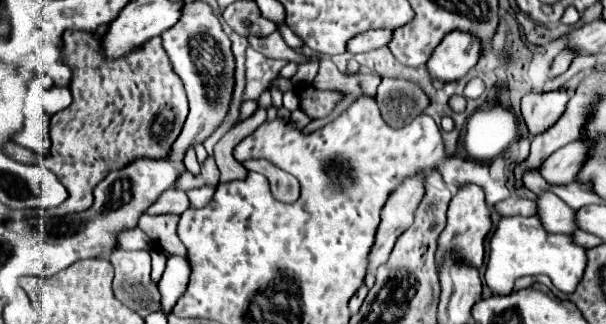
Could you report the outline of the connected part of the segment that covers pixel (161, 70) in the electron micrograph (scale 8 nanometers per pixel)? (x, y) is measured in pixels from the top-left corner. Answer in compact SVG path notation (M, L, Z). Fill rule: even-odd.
M66 31L64 33L64 63L72 69L70 107L52 115L50 137L52 147L46 155L40 155L38 161L44 169L50 169L58 181L66 187L68 199L54 209L54 215L78 213L92 205L92 189L94 185L114 169L126 167L130 161L138 157L164 157L170 151L170 145L180 135L180 129L188 115L188 99L180 77L174 73L168 55L162 47L162 37L154 37L148 45L132 51L130 55L108 61L100 55L100 35L84 33L84 31Z

